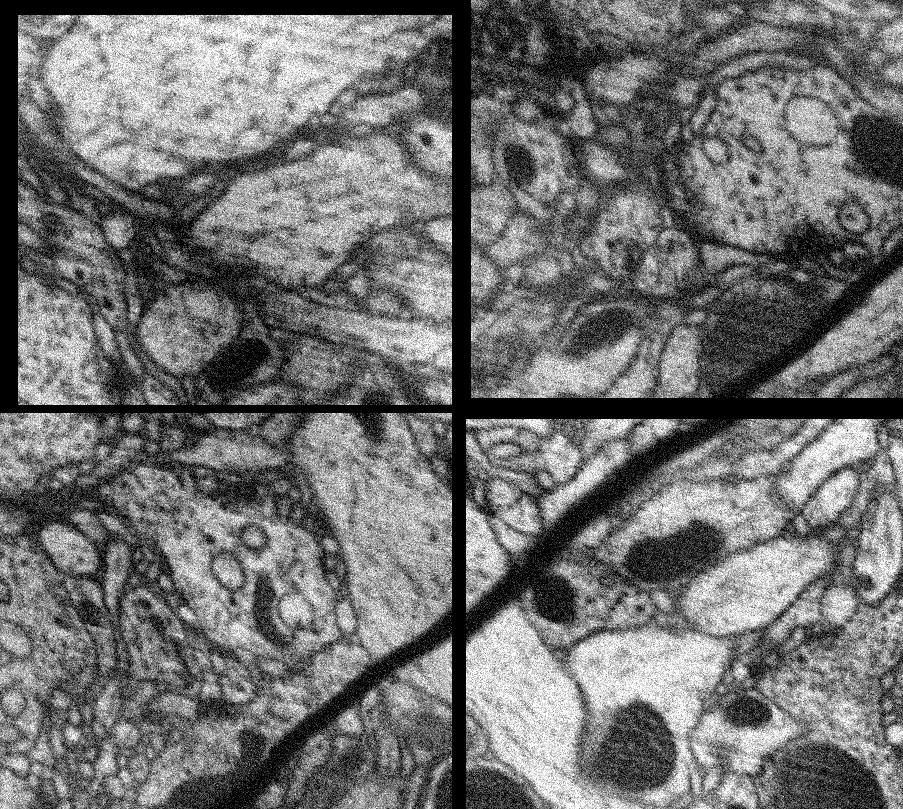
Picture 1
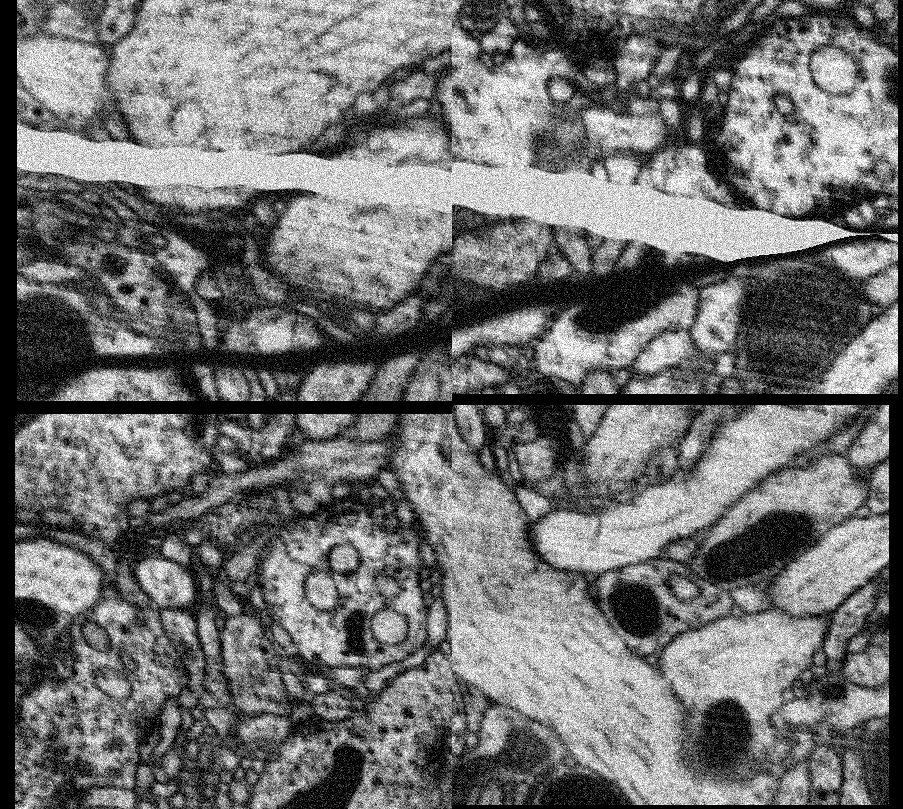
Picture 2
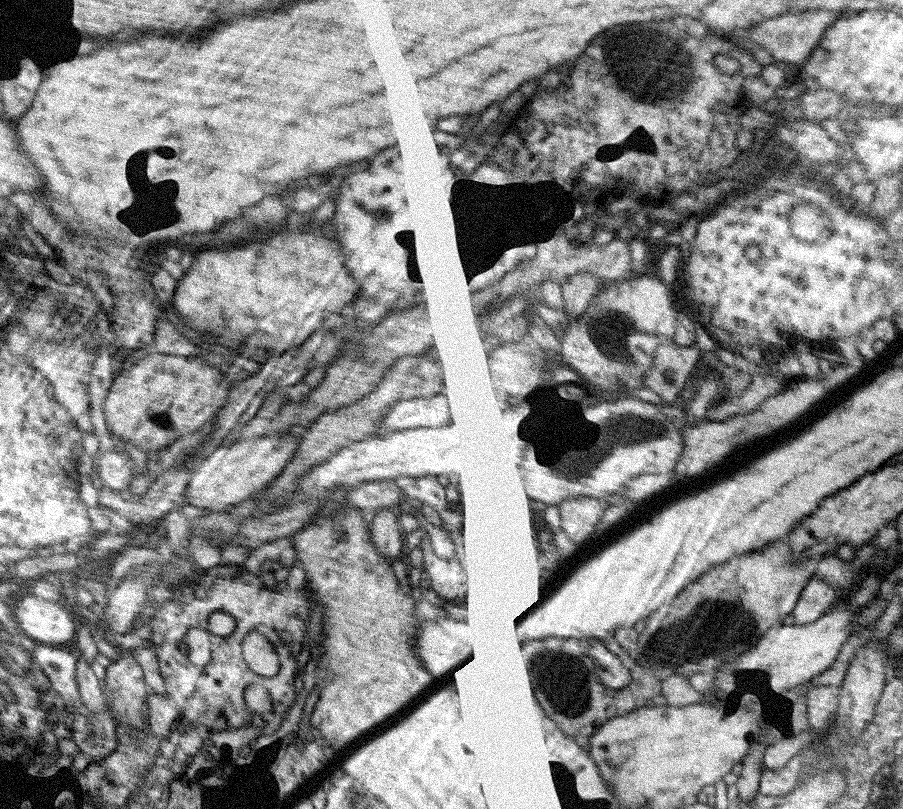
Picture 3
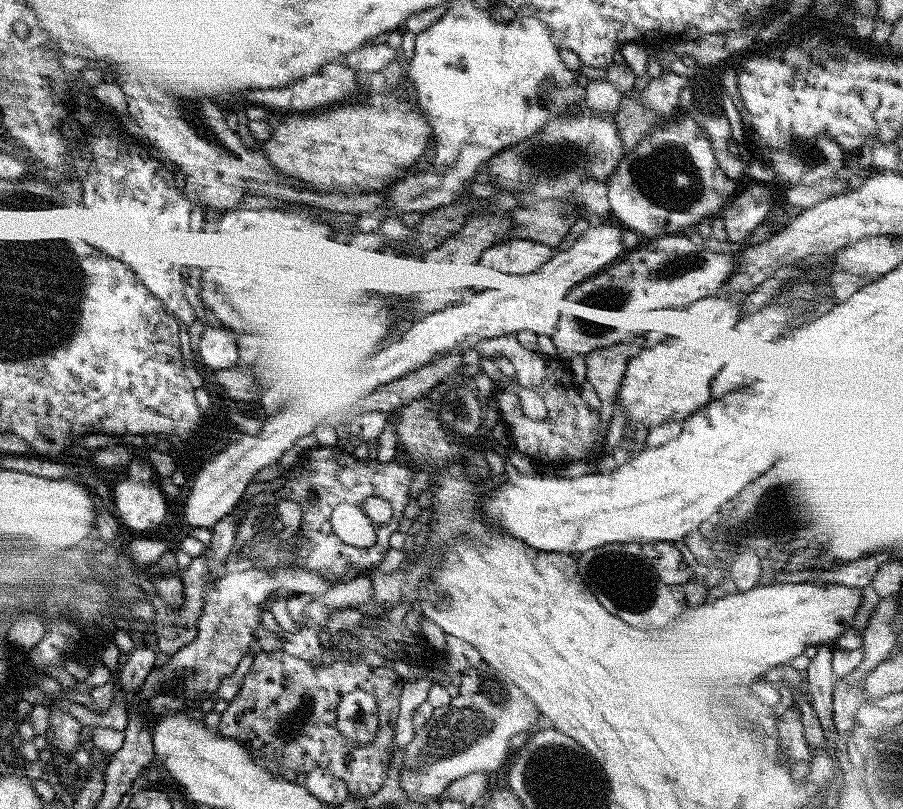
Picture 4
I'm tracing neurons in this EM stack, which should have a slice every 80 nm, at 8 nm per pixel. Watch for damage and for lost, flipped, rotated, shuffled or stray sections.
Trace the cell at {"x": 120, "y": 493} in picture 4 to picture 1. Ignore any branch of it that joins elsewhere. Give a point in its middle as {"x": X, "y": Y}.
{"x": 72, "y": 553}

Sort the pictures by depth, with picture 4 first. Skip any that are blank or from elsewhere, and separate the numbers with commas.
4, 3, 2, 1

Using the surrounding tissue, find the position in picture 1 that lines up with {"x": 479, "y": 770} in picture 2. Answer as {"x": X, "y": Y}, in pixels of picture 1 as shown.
{"x": 377, "y": 745}

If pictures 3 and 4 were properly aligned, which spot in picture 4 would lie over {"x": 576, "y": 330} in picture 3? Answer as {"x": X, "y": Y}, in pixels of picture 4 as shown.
{"x": 622, "y": 172}

